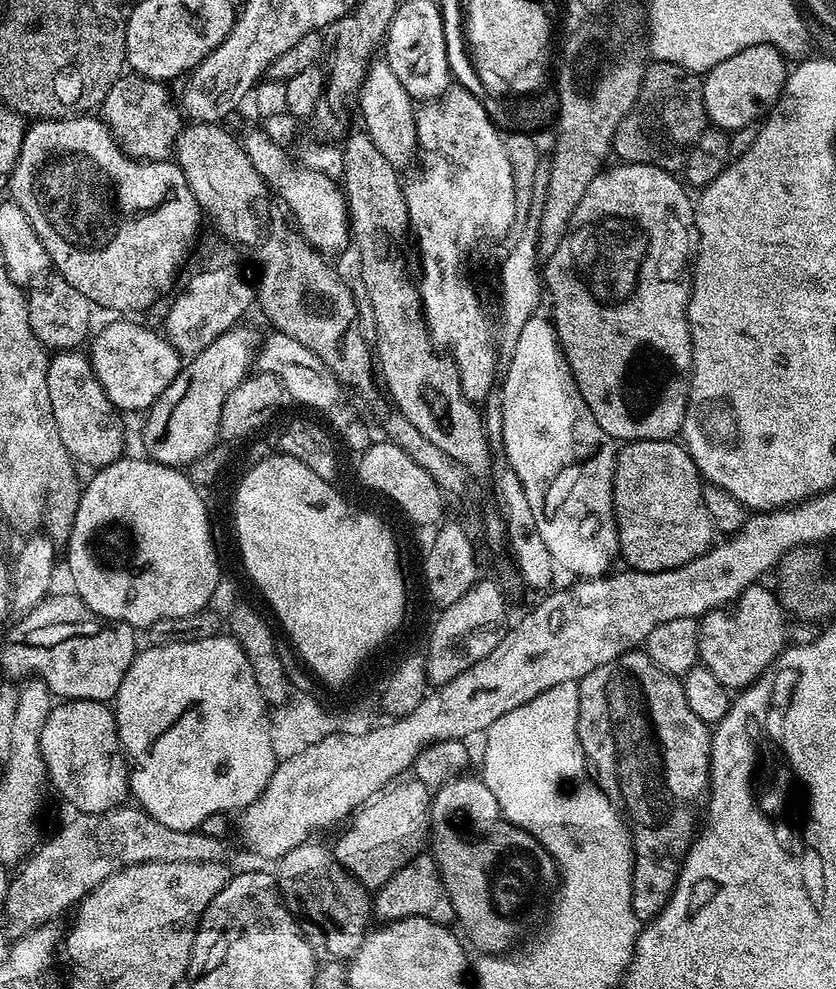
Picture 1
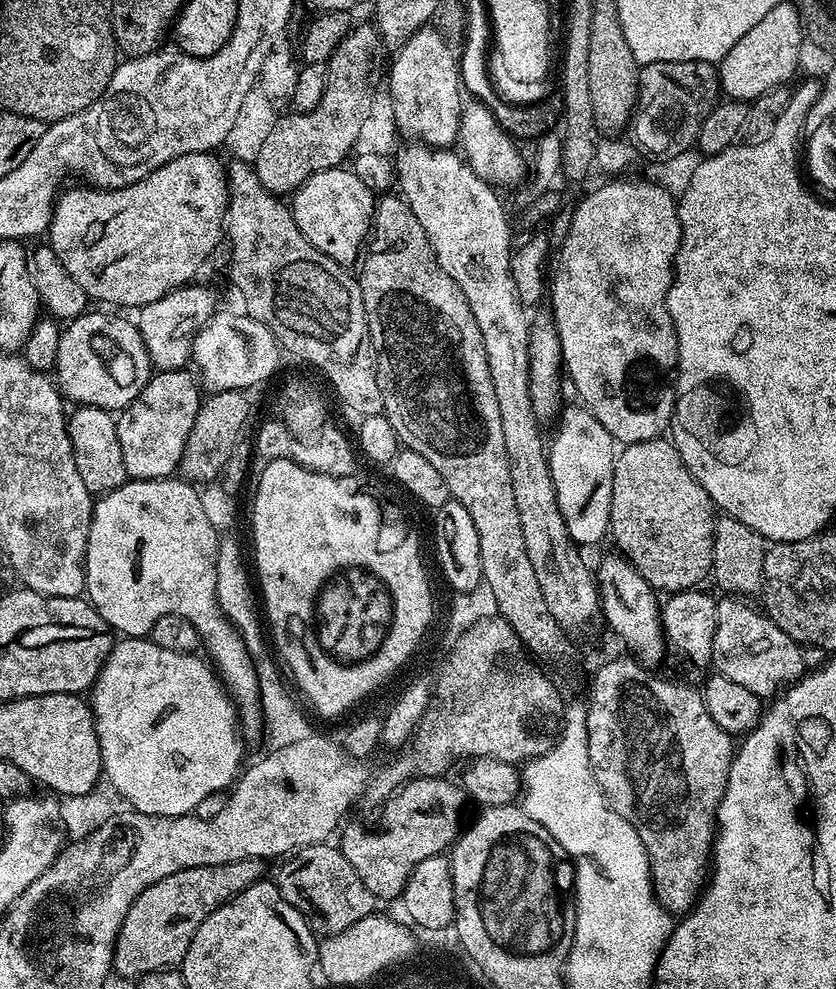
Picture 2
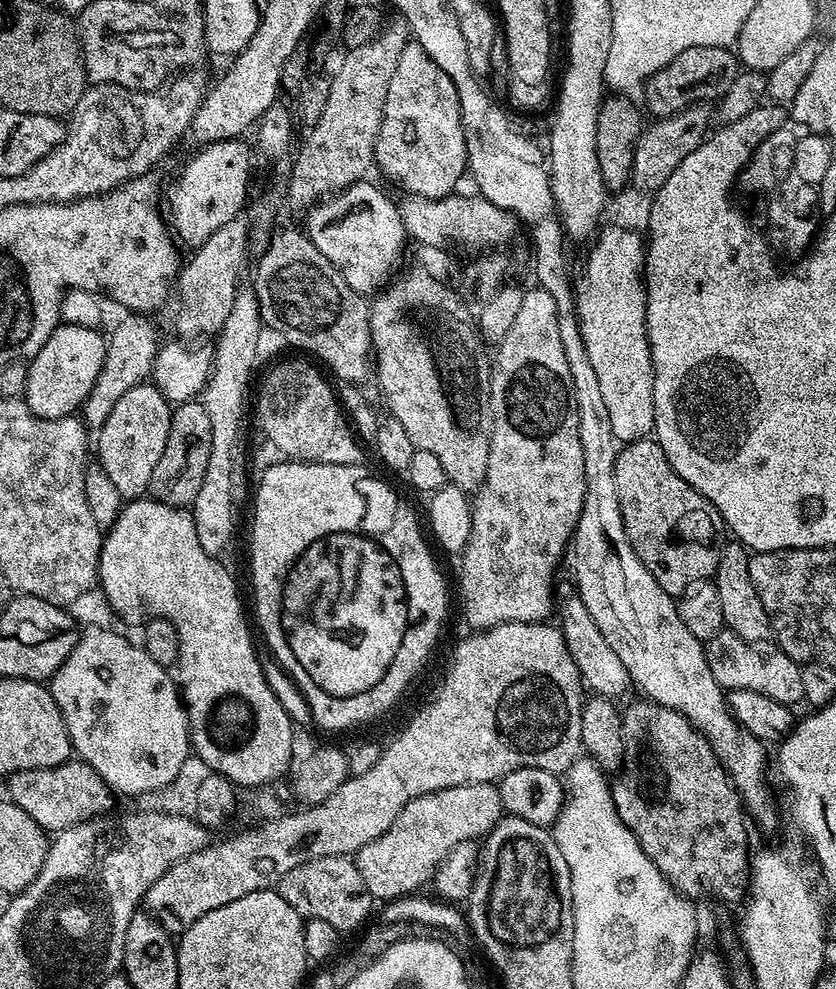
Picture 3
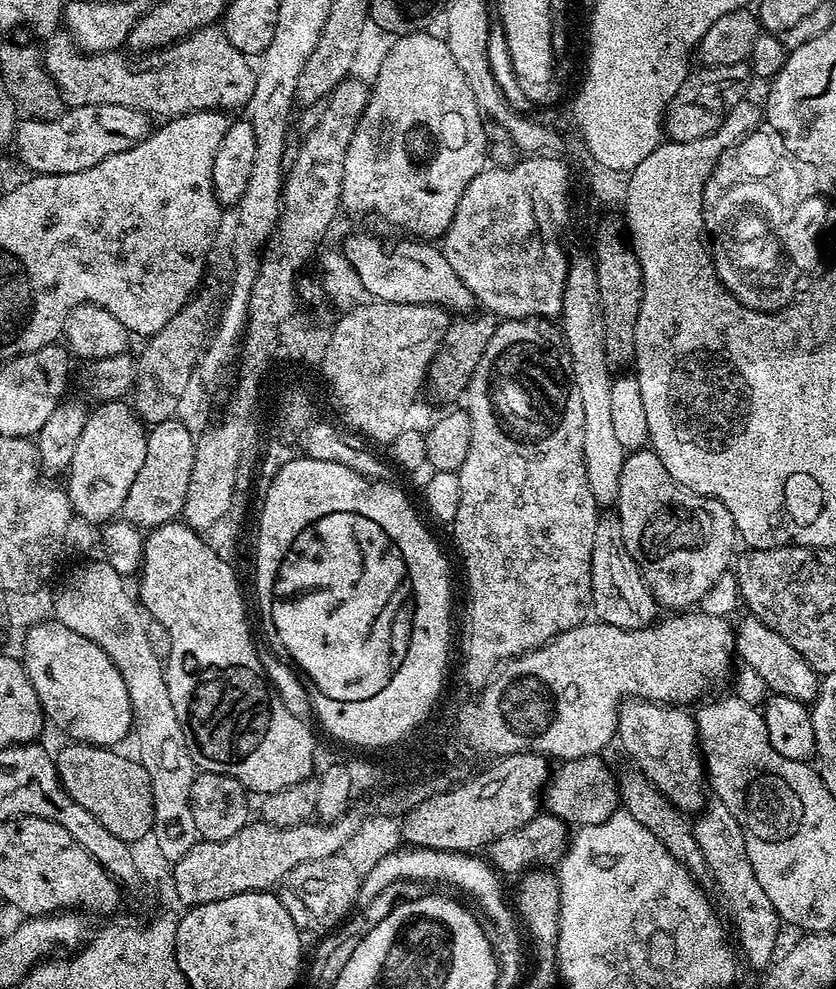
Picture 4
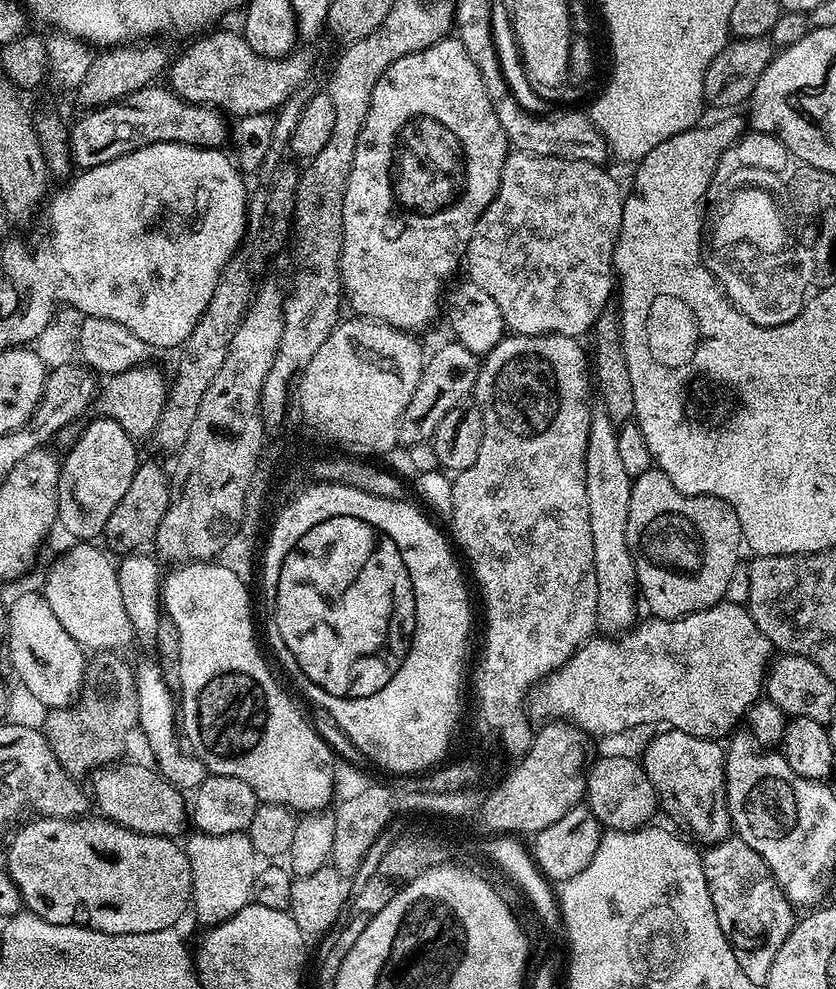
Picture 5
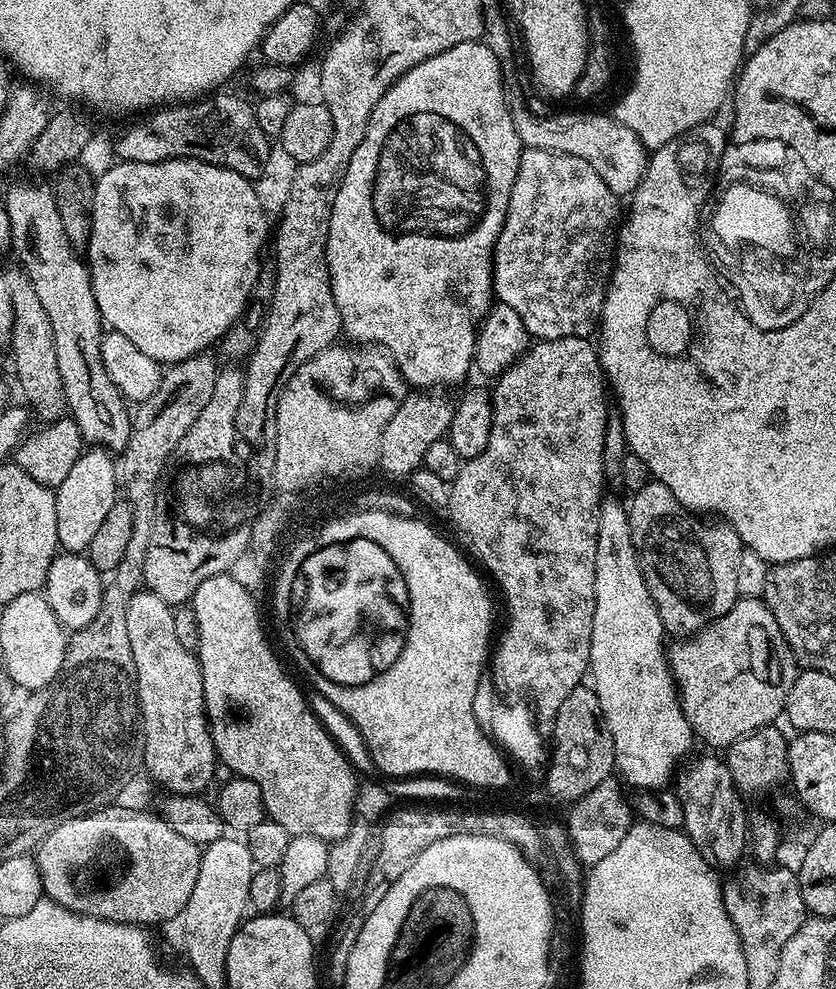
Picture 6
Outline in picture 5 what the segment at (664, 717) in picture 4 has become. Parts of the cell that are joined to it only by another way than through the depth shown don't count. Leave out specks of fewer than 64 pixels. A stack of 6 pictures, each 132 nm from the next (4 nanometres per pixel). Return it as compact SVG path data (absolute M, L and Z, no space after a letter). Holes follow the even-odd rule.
M660 730L642 755L644 773L653 783L659 807L674 819L681 820L688 827L687 835L693 841L701 840L704 846L722 843L733 831L724 781L724 754L725 749L715 740L703 740L675 730Z

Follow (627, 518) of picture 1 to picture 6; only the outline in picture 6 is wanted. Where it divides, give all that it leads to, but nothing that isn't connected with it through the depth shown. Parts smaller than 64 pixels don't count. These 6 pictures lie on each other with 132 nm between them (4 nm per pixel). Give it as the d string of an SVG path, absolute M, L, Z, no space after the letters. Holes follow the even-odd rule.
M650 482L646 486L642 486L642 490L638 490L631 497L632 504L627 505L628 521L630 522L630 534L634 538L634 550L638 554L638 562L640 569L644 575L646 586L650 590L650 594L654 598L654 602L658 606L658 614L664 623L665 633L672 638L684 638L689 634L699 633L700 629L705 628L709 622L718 620L725 616L731 610L738 599L738 558L742 558L742 554L746 551L744 543L740 540L740 536L736 531L723 522L715 522L716 524L703 524L703 519L697 518L692 514L685 514L686 509L675 500L670 494L670 490L665 484L659 482Z

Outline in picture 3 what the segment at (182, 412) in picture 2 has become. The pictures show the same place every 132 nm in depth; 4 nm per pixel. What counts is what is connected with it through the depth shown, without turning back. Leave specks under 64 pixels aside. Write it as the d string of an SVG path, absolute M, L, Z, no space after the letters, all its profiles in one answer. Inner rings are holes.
M145 382L136 384L118 402L114 405L114 410L110 410L110 418L98 429L100 441L95 441L94 452L98 457L98 463L102 470L106 470L106 478L114 482L114 490L123 496L125 501L134 500L143 497L148 491L150 474L154 474L154 466L158 466L158 458L162 458L162 450L166 450L166 438L170 438L171 416L173 414L173 405L156 388L155 384Z

